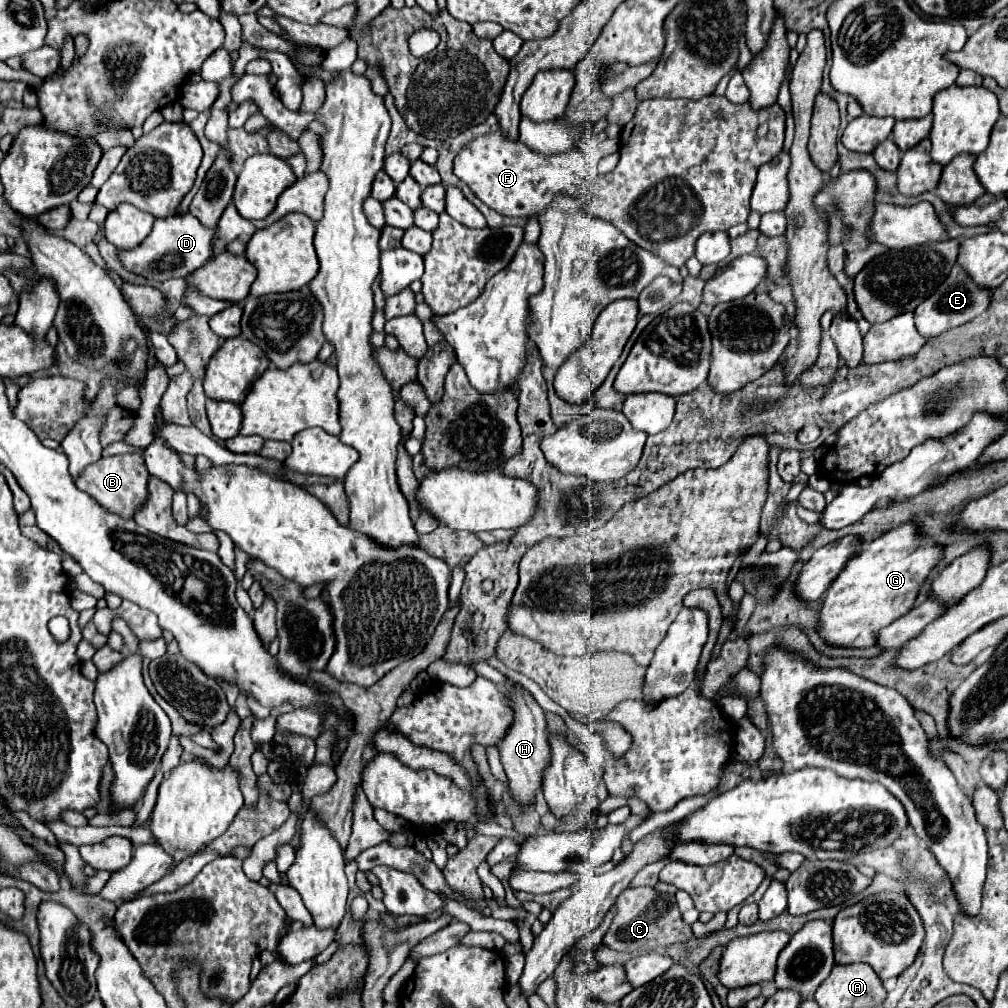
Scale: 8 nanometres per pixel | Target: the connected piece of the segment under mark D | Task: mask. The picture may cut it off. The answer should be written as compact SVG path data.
M174 214L170 218L156 220L144 244L136 246L132 252L120 250L120 258L130 272L142 274L144 278L154 278L154 280L186 278L212 256L216 232L218 228L204 226L194 214Z

